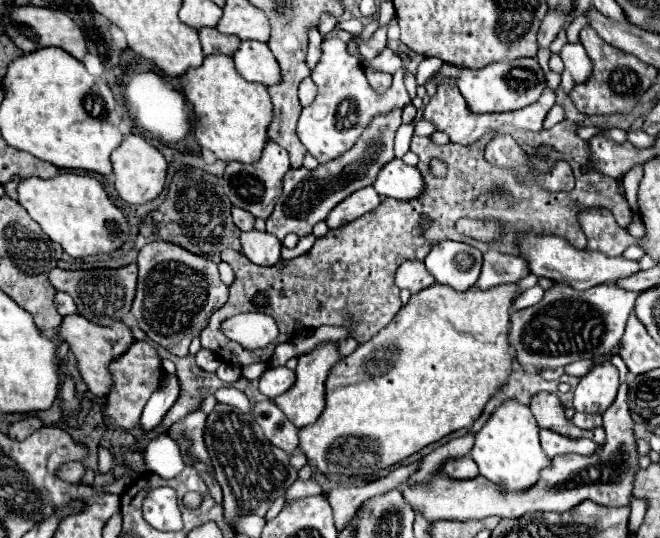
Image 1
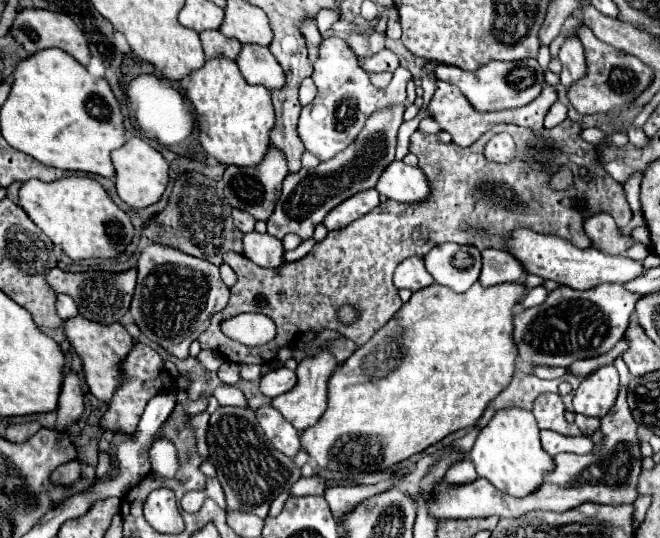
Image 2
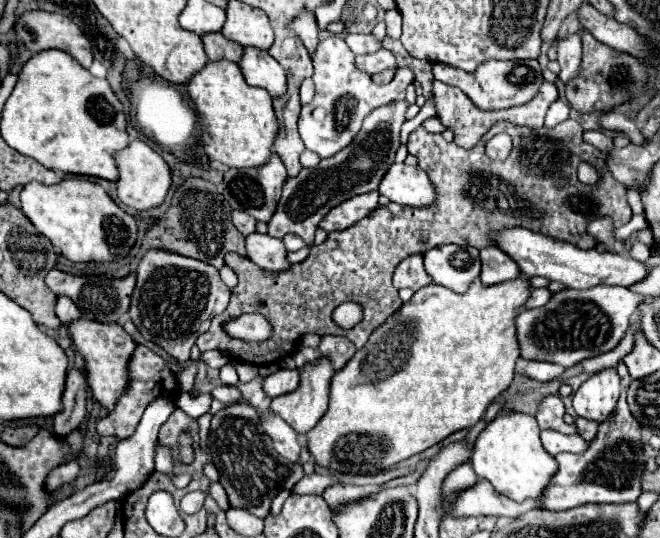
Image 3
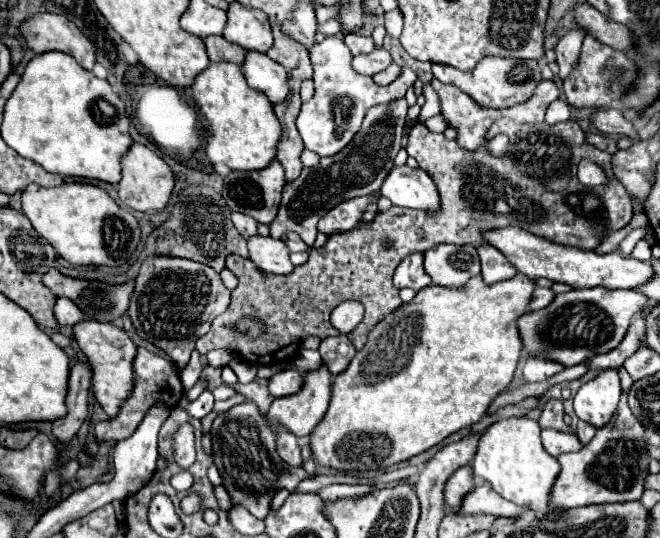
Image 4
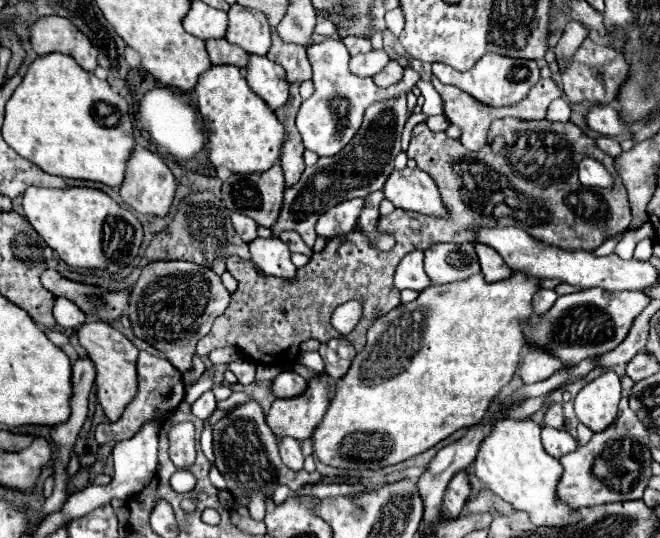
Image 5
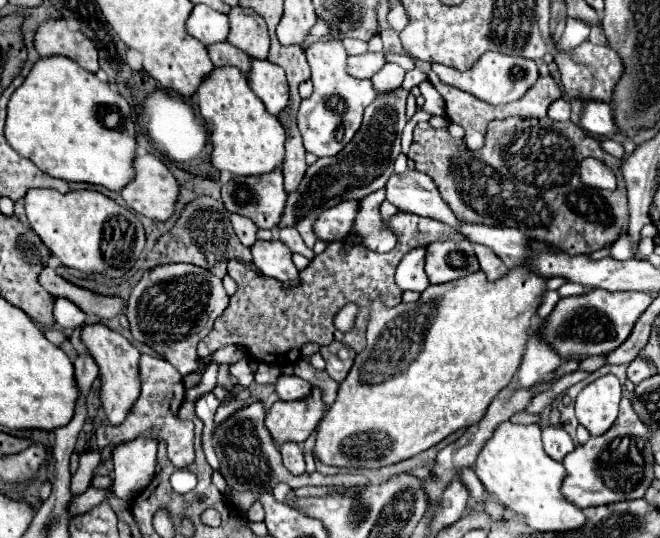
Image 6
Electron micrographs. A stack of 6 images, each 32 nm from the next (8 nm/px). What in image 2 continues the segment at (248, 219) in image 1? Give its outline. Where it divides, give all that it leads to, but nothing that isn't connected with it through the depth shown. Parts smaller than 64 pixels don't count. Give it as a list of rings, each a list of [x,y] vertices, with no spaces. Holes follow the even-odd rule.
[[[232,210],[232,218],[234,218],[234,224],[246,234],[246,232],[250,232],[250,230],[254,230],[254,216],[250,216],[248,212],[244,212],[244,210]]]

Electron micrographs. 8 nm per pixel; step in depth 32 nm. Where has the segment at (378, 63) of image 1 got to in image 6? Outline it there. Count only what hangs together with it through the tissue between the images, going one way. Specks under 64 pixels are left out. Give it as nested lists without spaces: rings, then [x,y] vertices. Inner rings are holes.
[[[366,52],[348,58],[348,74],[356,78],[372,78],[386,64],[384,52]]]

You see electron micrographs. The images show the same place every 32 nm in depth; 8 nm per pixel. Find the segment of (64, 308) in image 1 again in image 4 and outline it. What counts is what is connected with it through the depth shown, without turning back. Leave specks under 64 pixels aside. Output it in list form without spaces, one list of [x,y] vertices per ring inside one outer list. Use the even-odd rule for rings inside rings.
[[[58,298],[56,306],[54,306],[54,314],[56,314],[56,320],[60,322],[60,326],[74,326],[76,322],[84,320],[84,314],[80,312],[80,308],[68,298]]]

